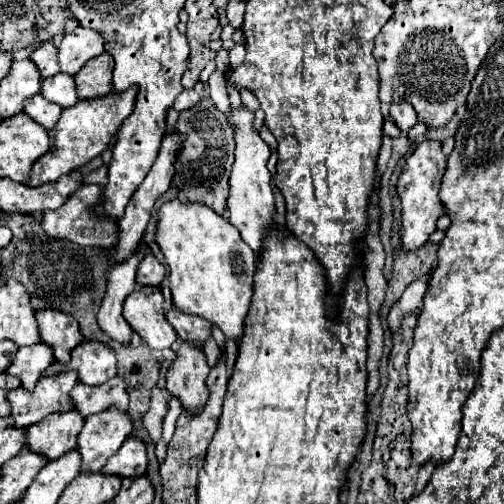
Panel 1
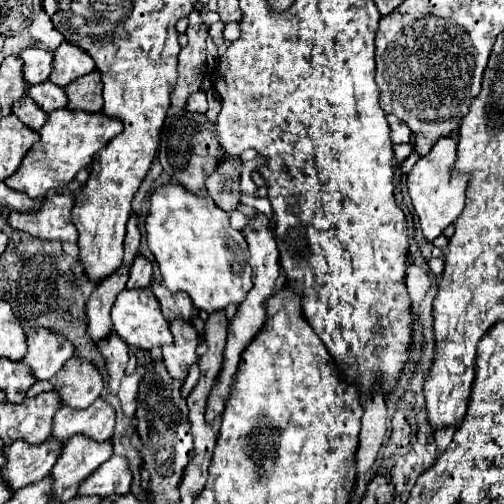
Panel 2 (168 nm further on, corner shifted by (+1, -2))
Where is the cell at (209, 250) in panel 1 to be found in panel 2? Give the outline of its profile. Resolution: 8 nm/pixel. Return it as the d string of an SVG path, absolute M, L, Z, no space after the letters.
M165 183L153 189L149 213L145 219L145 231L147 231L147 245L155 255L165 287L169 291L185 291L195 303L195 309L213 313L225 309L227 305L239 305L245 299L247 291L253 287L245 237L243 233L231 229L229 213L219 209L207 195L191 193L183 185L173 185L173 183Z

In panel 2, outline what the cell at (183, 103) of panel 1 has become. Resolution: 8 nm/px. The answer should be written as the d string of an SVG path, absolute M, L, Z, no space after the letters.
M197 91L189 97L187 101L187 111L193 111L193 113L207 113L207 97L203 91Z

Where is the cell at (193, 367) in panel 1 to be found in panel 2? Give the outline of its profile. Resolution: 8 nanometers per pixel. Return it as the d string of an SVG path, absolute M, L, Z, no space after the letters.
M175 317L169 323L169 329L173 333L173 343L163 345L163 359L167 365L167 371L175 379L185 379L187 369L199 361L195 349L197 349L197 331L191 323L187 323L183 317Z

